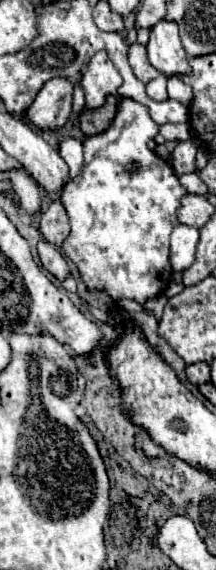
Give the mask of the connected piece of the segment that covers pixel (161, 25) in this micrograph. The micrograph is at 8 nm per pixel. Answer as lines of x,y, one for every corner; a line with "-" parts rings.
160,20
156,26
152,26
146,48
150,64
164,76
186,76
192,72
178,36
178,26
174,26
174,22

